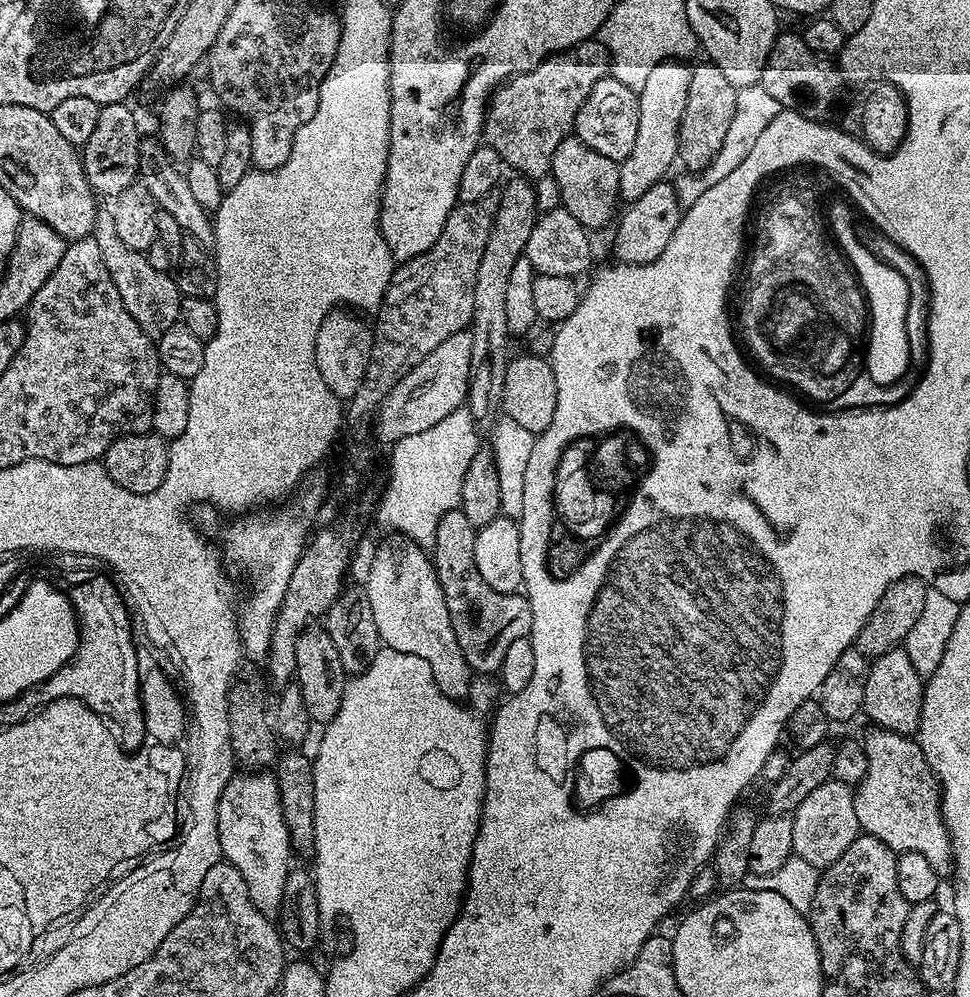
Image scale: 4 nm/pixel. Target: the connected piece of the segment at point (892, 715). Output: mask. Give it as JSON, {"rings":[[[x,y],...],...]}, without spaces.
{"rings":[[[903,647],[877,656],[868,666],[863,715],[876,720],[872,721],[875,727],[885,728],[903,736],[912,736],[920,728],[924,685],[925,681],[918,674],[918,670],[914,670],[910,663],[910,654],[906,654]]]}

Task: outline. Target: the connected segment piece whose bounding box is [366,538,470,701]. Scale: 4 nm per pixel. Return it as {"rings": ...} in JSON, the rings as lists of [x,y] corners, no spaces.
{"rings":[[[399,539],[382,545],[368,568],[366,587],[370,610],[374,614],[374,626],[378,626],[380,643],[385,648],[393,648],[395,652],[426,658],[426,662],[430,662],[430,674],[434,674],[434,682],[438,682],[438,690],[442,690],[446,698],[463,701],[468,692],[470,672],[464,662],[464,651],[458,646],[458,638],[454,638],[454,626],[450,626],[450,610],[446,610],[446,598],[442,594],[435,567],[429,553],[415,540]]]}

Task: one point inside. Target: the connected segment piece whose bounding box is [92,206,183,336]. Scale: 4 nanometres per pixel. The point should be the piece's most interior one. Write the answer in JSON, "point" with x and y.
{"point":[152,297]}

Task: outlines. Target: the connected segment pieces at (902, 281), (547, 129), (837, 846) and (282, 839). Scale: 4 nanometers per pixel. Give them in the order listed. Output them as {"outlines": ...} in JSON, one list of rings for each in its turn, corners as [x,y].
{"outlines":[[[[847,203],[844,204],[827,209],[826,220],[835,243],[856,273],[866,297],[866,312],[870,317],[870,327],[866,332],[866,376],[868,372],[869,378],[876,384],[896,384],[907,374],[908,355],[912,352],[908,345],[908,280],[898,269],[883,264],[860,241],[860,236],[852,225],[853,209]]],[[[596,38],[547,56],[541,64],[534,66],[534,70],[505,80],[492,93],[484,114],[483,143],[498,150],[513,173],[525,178],[549,175],[558,142],[565,140],[573,131],[578,110],[582,102],[586,102],[590,90],[594,90],[594,82],[609,75],[609,72],[608,51]]],[[[835,778],[822,782],[818,790],[813,790],[790,816],[794,836],[792,851],[795,856],[821,870],[838,862],[838,858],[846,854],[846,846],[850,846],[850,842],[861,835],[858,814],[854,814],[855,797],[853,785],[843,784]]],[[[240,770],[226,782],[222,798],[218,802],[218,842],[220,855],[227,863],[242,874],[246,881],[246,890],[250,890],[250,902],[262,910],[269,918],[279,917],[282,906],[282,890],[286,878],[294,864],[294,853],[290,834],[286,830],[286,818],[282,818],[282,798],[278,794],[278,782],[275,775],[268,770]]]]}

